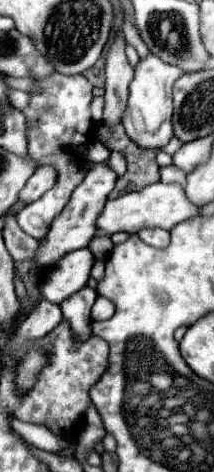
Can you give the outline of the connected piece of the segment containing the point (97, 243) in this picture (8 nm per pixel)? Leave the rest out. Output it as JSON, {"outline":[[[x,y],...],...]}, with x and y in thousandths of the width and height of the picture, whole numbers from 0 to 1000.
{"outline":[[[467,500],[467,504],[449,504],[449,508],[430,513],[430,521],[411,521],[411,525],[421,525],[421,534],[430,534],[458,551],[486,551],[486,547],[505,542],[505,534],[533,525],[533,517],[523,517],[514,500]]]}

